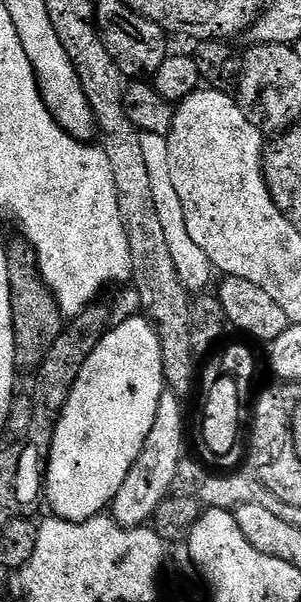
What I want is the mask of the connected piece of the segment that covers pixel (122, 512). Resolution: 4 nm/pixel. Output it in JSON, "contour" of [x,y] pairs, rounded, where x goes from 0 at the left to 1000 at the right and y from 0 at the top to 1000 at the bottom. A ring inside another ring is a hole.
{"contour":[[[548,651],[532,659],[525,691],[512,698],[512,711],[498,711],[498,724],[485,724],[485,738],[445,764],[419,797],[405,797],[405,811],[372,826],[365,854],[402,872],[429,877],[472,874],[508,865],[518,846],[575,819],[571,806],[605,787],[611,756],[611,674],[601,656]]]}

